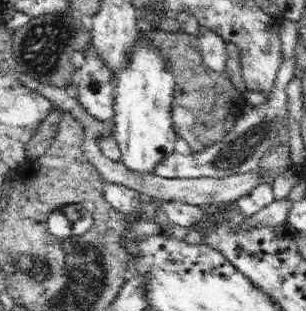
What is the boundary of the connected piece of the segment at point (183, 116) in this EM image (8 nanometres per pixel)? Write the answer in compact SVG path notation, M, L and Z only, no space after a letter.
M156 29L156 32L148 34L148 39L166 59L175 78L171 116L177 134L186 140L194 153L218 143L229 130L232 130L234 123L246 110L244 92L239 91L226 75L208 68L201 57L197 35Z

